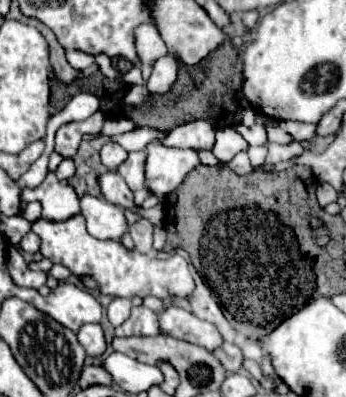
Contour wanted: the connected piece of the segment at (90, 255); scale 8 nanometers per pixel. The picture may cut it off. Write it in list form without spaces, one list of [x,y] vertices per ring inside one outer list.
[[[81,214],[63,222],[39,218],[31,230],[41,236],[43,258],[49,258],[53,264],[63,264],[73,276],[91,276],[97,282],[97,290],[101,294],[121,298],[157,296],[165,300],[171,296],[191,298],[195,290],[193,276],[183,256],[173,254],[165,260],[159,260],[145,256],[137,250],[127,250],[119,240],[97,240],[87,232],[85,218]]]

